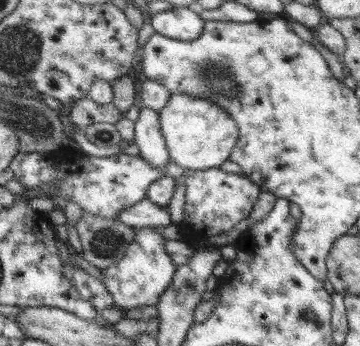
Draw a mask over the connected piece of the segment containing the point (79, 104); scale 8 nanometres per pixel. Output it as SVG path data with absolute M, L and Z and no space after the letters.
M86 96L74 102L68 117L73 124L84 129L92 123L114 124L122 118L122 114L112 103L101 105Z

